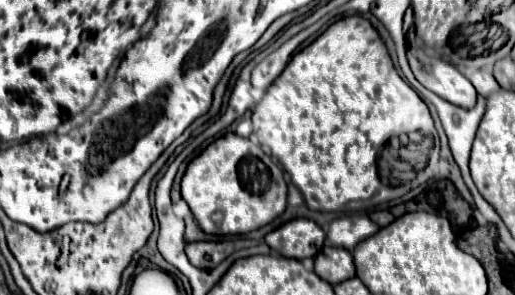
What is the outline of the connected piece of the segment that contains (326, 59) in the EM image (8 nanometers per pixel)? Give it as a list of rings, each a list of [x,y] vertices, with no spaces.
[[[347,16],[333,22],[315,42],[297,52],[283,74],[269,86],[263,100],[253,108],[253,132],[259,144],[279,158],[307,206],[319,212],[366,210],[393,200],[393,190],[385,190],[377,182],[373,158],[377,158],[391,136],[414,130],[437,136],[427,104],[399,76],[381,36],[361,16]]]

